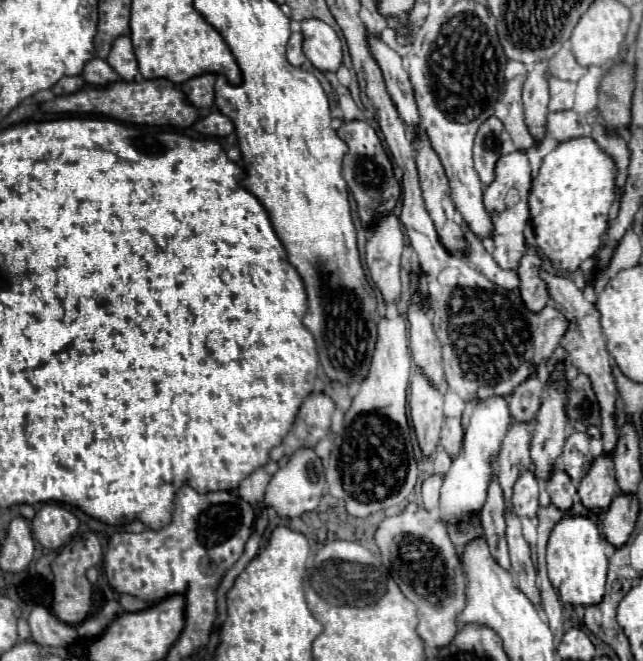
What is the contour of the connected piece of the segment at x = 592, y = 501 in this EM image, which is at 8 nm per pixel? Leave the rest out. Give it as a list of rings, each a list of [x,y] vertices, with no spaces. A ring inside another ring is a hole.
[[[603,453],[593,461],[587,475],[581,479],[579,497],[585,507],[597,513],[605,509],[617,493],[619,493],[619,485],[615,479],[613,457],[609,453]]]

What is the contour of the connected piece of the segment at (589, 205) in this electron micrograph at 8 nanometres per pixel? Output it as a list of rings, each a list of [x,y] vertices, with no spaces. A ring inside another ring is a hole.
[[[589,137],[557,145],[541,163],[529,191],[531,225],[535,243],[561,275],[573,273],[603,245],[609,221],[607,213],[615,201],[615,163]]]

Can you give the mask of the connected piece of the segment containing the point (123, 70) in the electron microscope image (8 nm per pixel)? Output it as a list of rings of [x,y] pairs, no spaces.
[[[121,35],[113,41],[111,53],[107,57],[109,65],[113,65],[113,69],[119,73],[121,79],[125,81],[133,81],[137,75],[137,59],[131,47],[131,39],[129,35]]]

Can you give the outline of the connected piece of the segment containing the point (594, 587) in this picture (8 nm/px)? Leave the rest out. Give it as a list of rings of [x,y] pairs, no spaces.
[[[585,515],[563,517],[551,531],[547,543],[547,569],[553,587],[559,591],[561,599],[567,603],[589,605],[601,601],[605,595],[607,577],[607,541],[601,535],[597,523]]]

